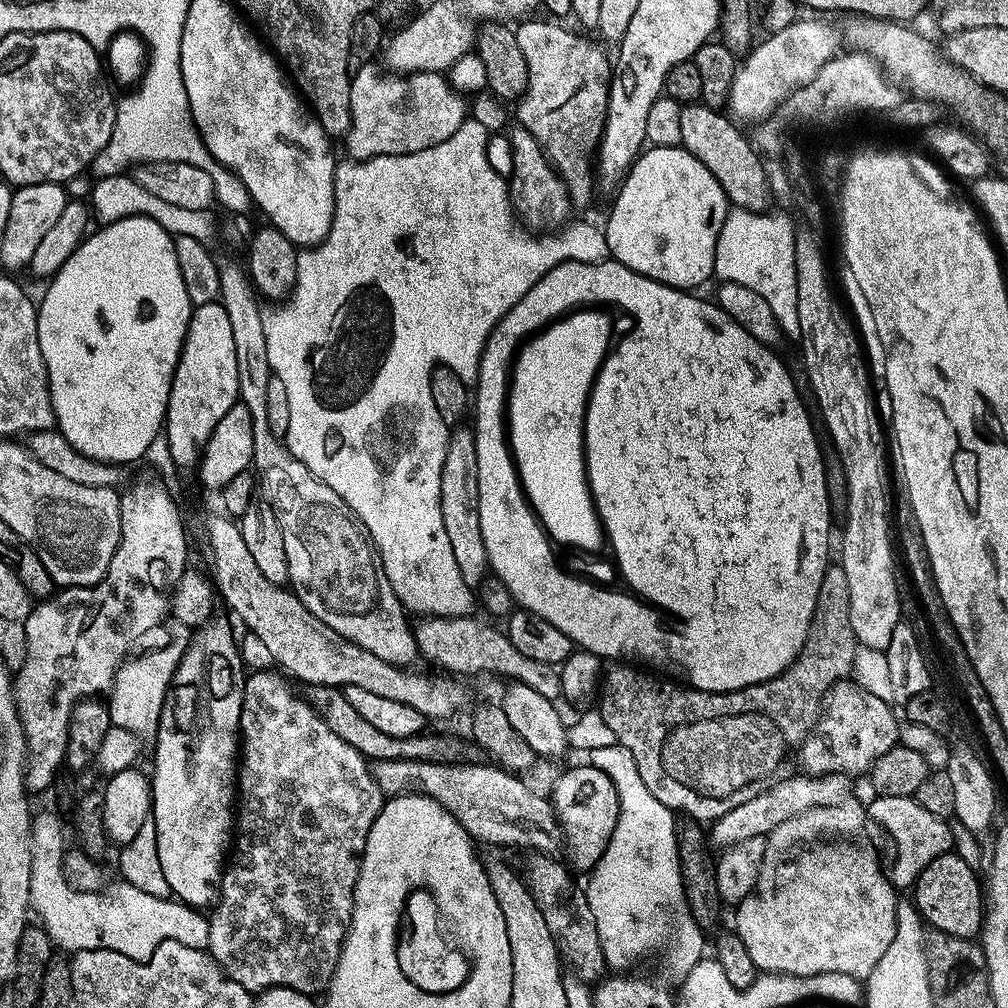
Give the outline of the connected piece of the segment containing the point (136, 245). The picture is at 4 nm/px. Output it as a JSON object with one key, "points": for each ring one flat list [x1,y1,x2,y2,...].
{"points":[[131,216,122,218,113,224,97,227,79,246,70,254,56,275,47,281,48,289,44,297,38,300,36,325,38,326,38,346,42,346,42,358,46,362,48,371,48,389,56,415,56,428,86,458,101,460,107,464,129,466,135,460,140,460,148,452,148,447,161,435,164,418,168,415,168,399,172,389,172,379,176,373,176,363,180,360,180,351,184,345,184,336,188,332,188,323,192,317,193,304,186,294,186,285,182,280,178,260,175,257,174,237,158,222,145,216]]}

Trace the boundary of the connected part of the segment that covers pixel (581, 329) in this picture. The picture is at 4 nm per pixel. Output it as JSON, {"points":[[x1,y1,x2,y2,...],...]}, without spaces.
{"points":[[576,316,568,324,552,328,548,336,540,336,520,360,516,392,512,392,512,436,516,436,516,456,524,468,524,484,528,484,540,516,592,516,592,504,584,492,584,472,580,472,580,408,584,408,584,388,592,380,592,368,604,352,604,336,608,336,604,316]]}

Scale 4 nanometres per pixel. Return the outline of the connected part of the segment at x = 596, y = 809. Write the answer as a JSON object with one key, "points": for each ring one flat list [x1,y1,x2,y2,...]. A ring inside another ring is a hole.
{"points":[[591,766,583,767,572,768,557,778,550,801,560,822,563,843,567,851,572,851,571,867,591,870,602,858,614,834,614,826,618,822,618,794,606,773]]}

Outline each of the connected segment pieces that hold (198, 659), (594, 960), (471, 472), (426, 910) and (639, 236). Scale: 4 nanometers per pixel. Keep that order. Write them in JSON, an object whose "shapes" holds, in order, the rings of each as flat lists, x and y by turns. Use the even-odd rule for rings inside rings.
{"shapes":[[[217,615,208,623,195,629,194,635,188,641,188,648,176,668,172,679,172,687,168,689,168,696,164,699,164,709,160,715,160,721,156,727,154,743,156,743,156,757,153,758,152,772,152,814,151,821,156,829,156,857,162,862,162,872,166,874,168,888,171,895,197,910,208,910,215,905,220,894,220,878,226,867,226,853,230,848,230,841,234,836,234,805,238,800,238,733,240,730,240,715,242,714,242,702,244,701,244,681,246,679,246,665,242,655,238,636,232,633,232,624,226,617]],[[532,854,528,857,526,883,532,897,538,902,538,910,542,910,542,918,546,918,546,926,550,926,550,934,560,950,563,963,572,967,571,975,575,979,589,986,595,985,605,975,606,965,602,942,598,938,598,926,594,926,594,914,590,914,585,889,576,885,569,865,565,861,564,865,555,855]],[[453,427,448,438,446,462,442,462,440,509,442,526,450,537,450,550,454,550,454,562,458,562,458,574,462,574,462,582,466,582,468,588,476,590,484,581,484,577,489,575,490,565,486,542,482,542,482,522,478,522,476,434,471,427,464,427]],[[415,888,410,894,406,894,403,912,398,918,400,936,396,940,396,956,412,984,418,984,422,990,448,990,448,988,456,988,464,982,466,974,470,972,472,961,469,960,468,953,463,948,452,950,452,958,444,958,450,954,450,950,438,938,436,924,424,926,424,916,442,920,442,922,450,922,450,918,434,916,434,912,445,914,442,906,438,906,438,898,435,894,430,894,430,890],[418,944,424,944,424,946,420,948]],[[652,146,647,150,641,151,633,161,614,196,616,201,604,228,611,259,671,288,699,289,696,287,713,279,716,271,716,243,728,217,728,199,722,186,718,186,718,178,714,178,714,174,710,174,710,170,706,170,706,166,702,166,702,162,698,162,698,158,691,156,684,147]]]}

